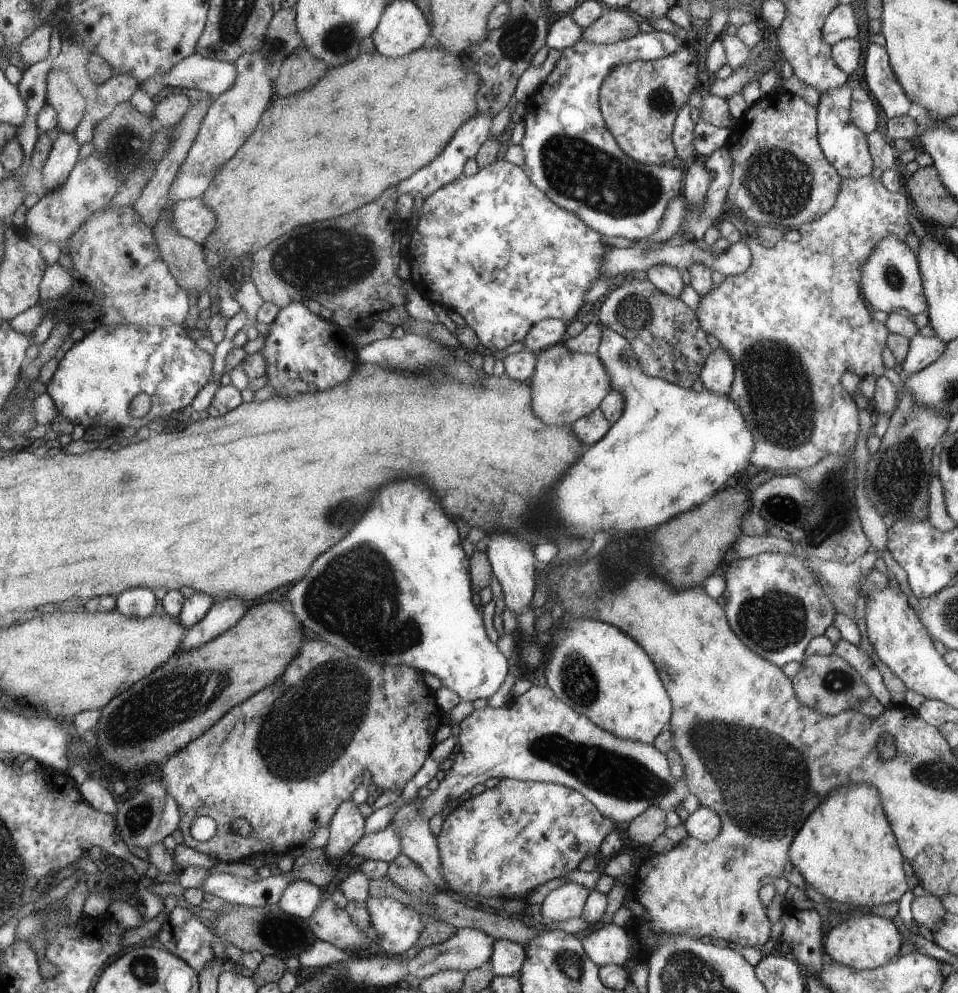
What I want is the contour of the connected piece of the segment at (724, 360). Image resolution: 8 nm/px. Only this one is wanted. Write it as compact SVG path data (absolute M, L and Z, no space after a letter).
M720 346L711 352L706 366L702 370L702 382L706 389L717 395L730 392L735 375L735 362L728 351Z

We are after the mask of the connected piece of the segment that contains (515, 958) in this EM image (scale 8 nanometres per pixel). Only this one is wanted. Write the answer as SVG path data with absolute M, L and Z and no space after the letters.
M496 939L491 952L491 960L489 967L493 971L494 976L511 977L512 974L520 971L522 963L527 959L525 948L517 942Z

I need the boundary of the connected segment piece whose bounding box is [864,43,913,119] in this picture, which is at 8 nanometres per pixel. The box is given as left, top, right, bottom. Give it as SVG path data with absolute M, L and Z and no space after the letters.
M870 43L864 62L866 84L884 109L887 118L905 115L913 102L895 75L887 48Z

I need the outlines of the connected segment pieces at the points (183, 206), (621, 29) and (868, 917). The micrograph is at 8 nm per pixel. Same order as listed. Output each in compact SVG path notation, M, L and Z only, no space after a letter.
M198 197L171 204L171 215L174 230L201 245L216 224L215 214Z
M611 9L585 28L581 39L610 44L635 37L640 32L638 21L628 14L628 10Z
M856 911L855 915L848 917L828 932L823 950L827 961L862 970L875 969L890 962L898 957L897 953L902 945L901 932L891 919L868 911Z

